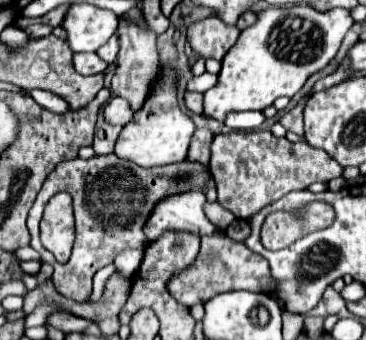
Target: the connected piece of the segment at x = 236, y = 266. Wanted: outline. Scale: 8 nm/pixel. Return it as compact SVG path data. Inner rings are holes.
M226 233L222 237L212 235L212 237L202 237L202 247L198 259L184 269L178 277L174 277L168 283L168 291L180 299L186 307L206 303L218 293L232 291L232 289L248 289L254 293L272 293L276 289L276 281L270 275L268 261L262 255L256 255L254 251L248 251L244 243L232 241Z

